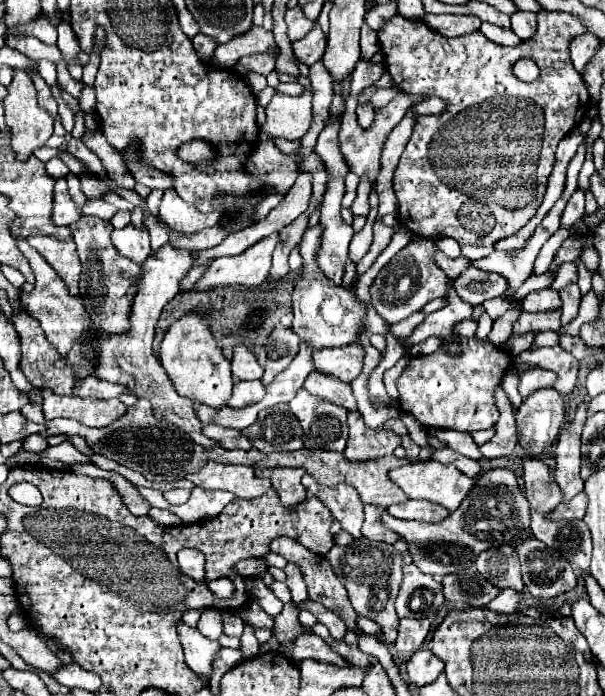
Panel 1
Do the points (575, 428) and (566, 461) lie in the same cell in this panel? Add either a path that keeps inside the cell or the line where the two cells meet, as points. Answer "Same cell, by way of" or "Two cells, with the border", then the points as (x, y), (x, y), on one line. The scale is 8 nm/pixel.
Same cell, by way of (569, 461)

